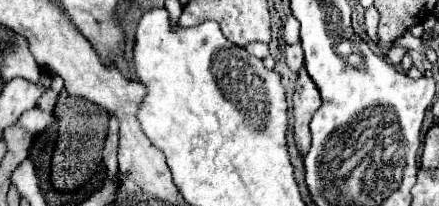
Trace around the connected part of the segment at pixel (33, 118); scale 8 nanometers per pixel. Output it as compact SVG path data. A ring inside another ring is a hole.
M34 107L25 111L16 122L17 125L24 125L34 134L39 134L50 128L54 121L53 113L42 111L38 107Z

